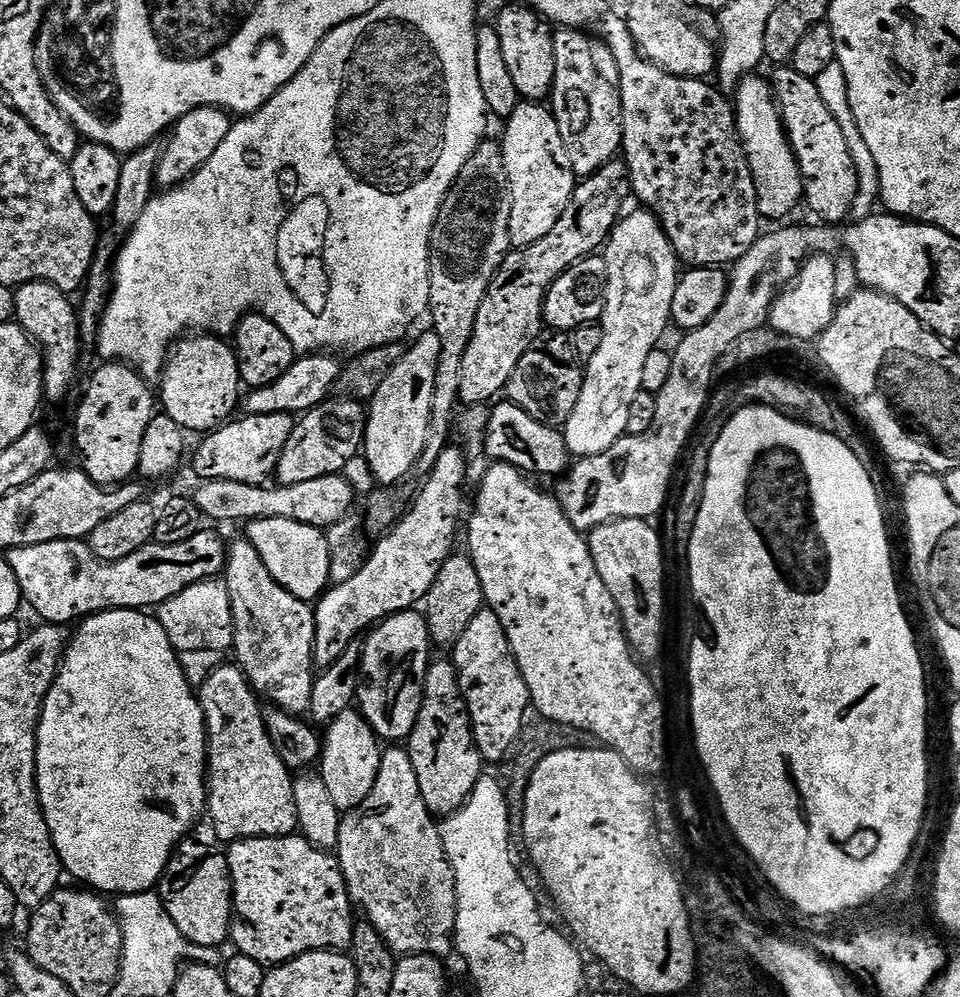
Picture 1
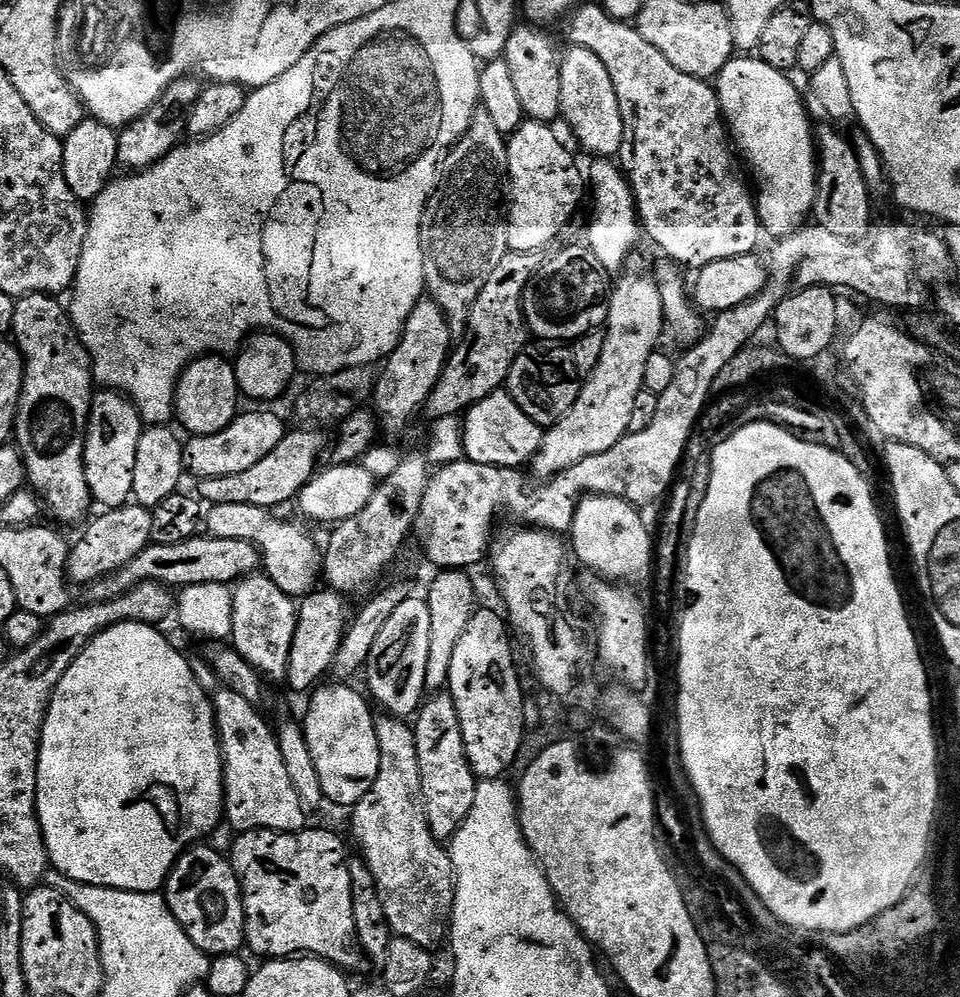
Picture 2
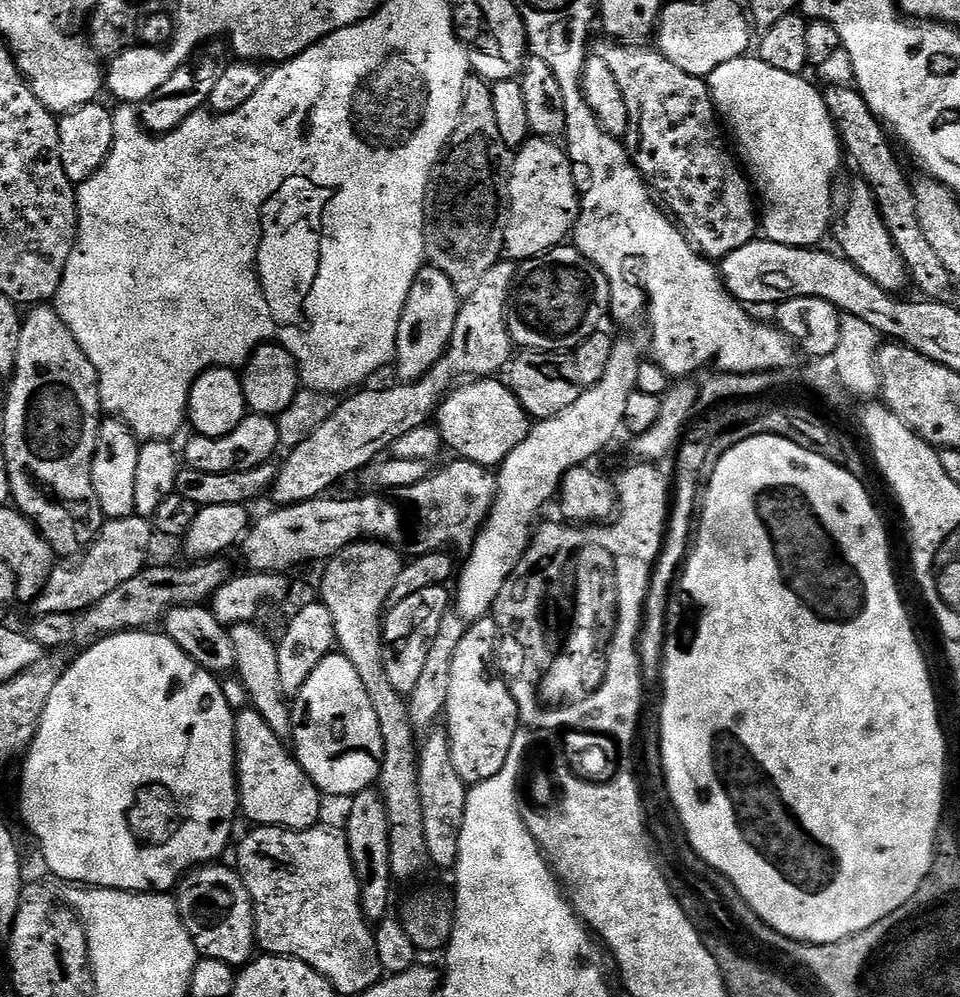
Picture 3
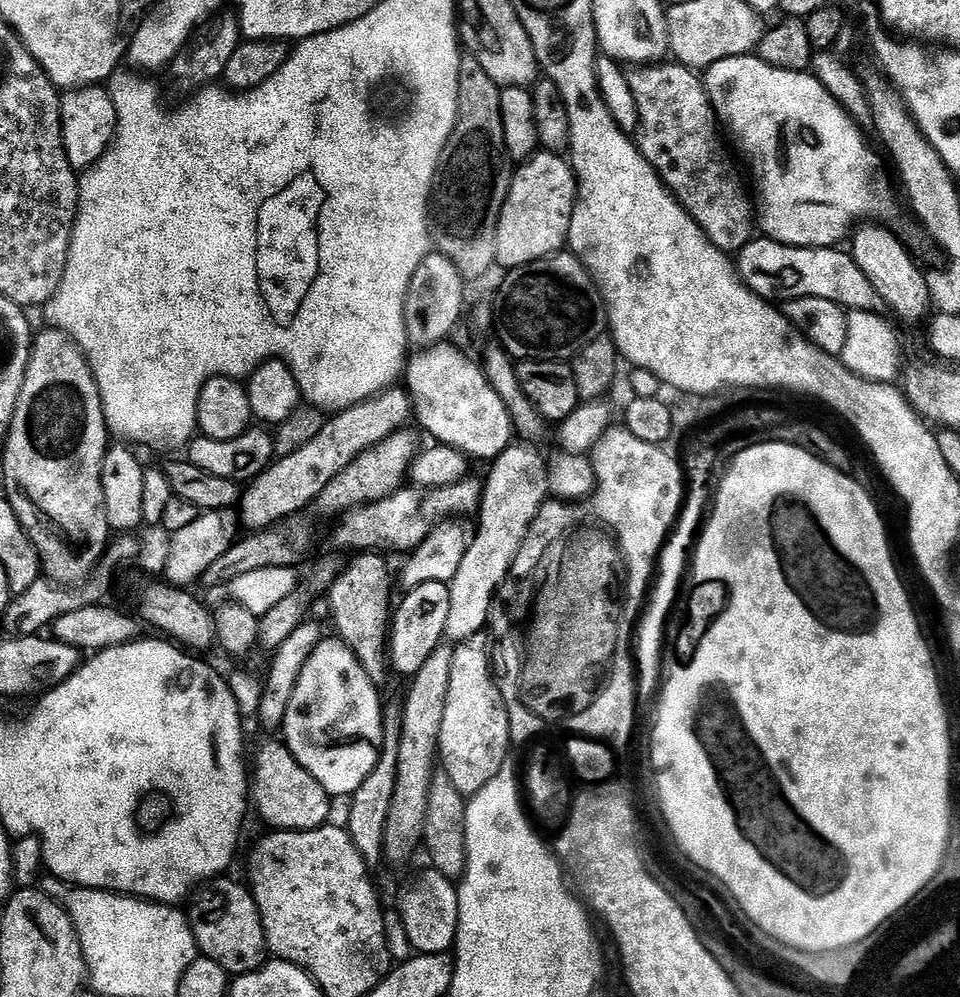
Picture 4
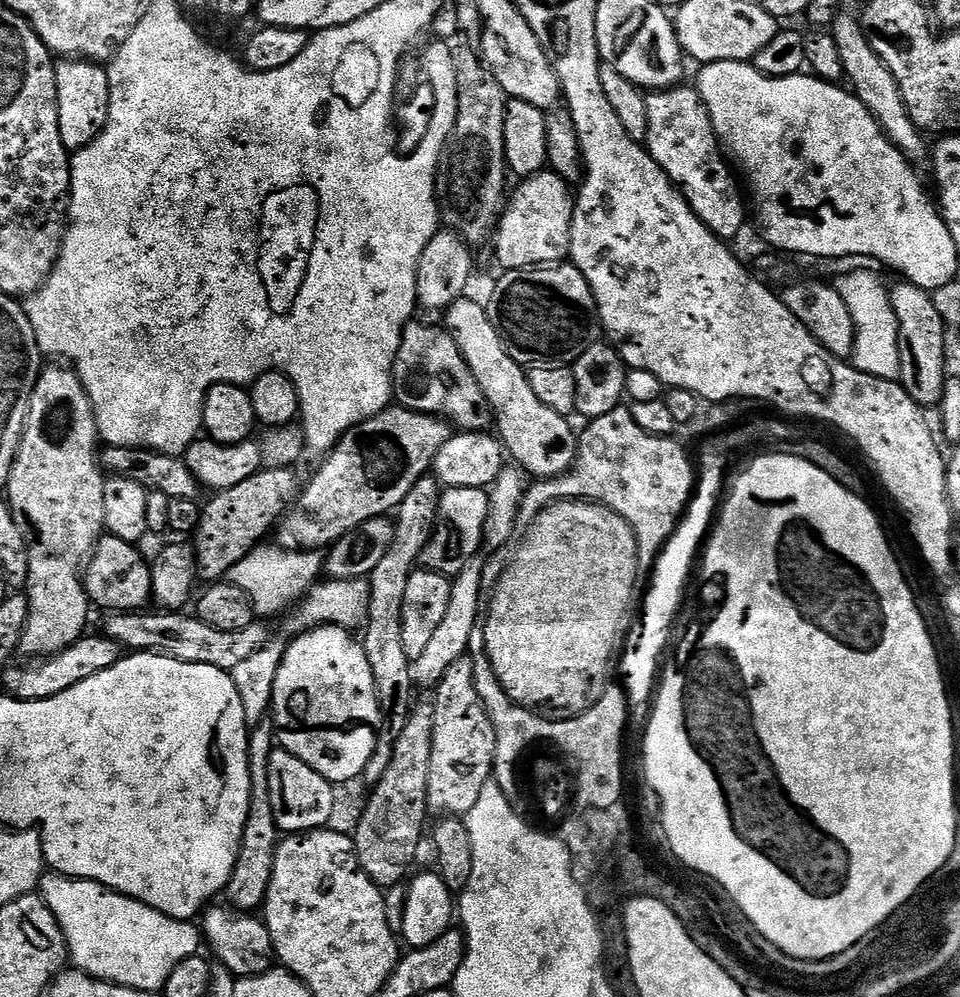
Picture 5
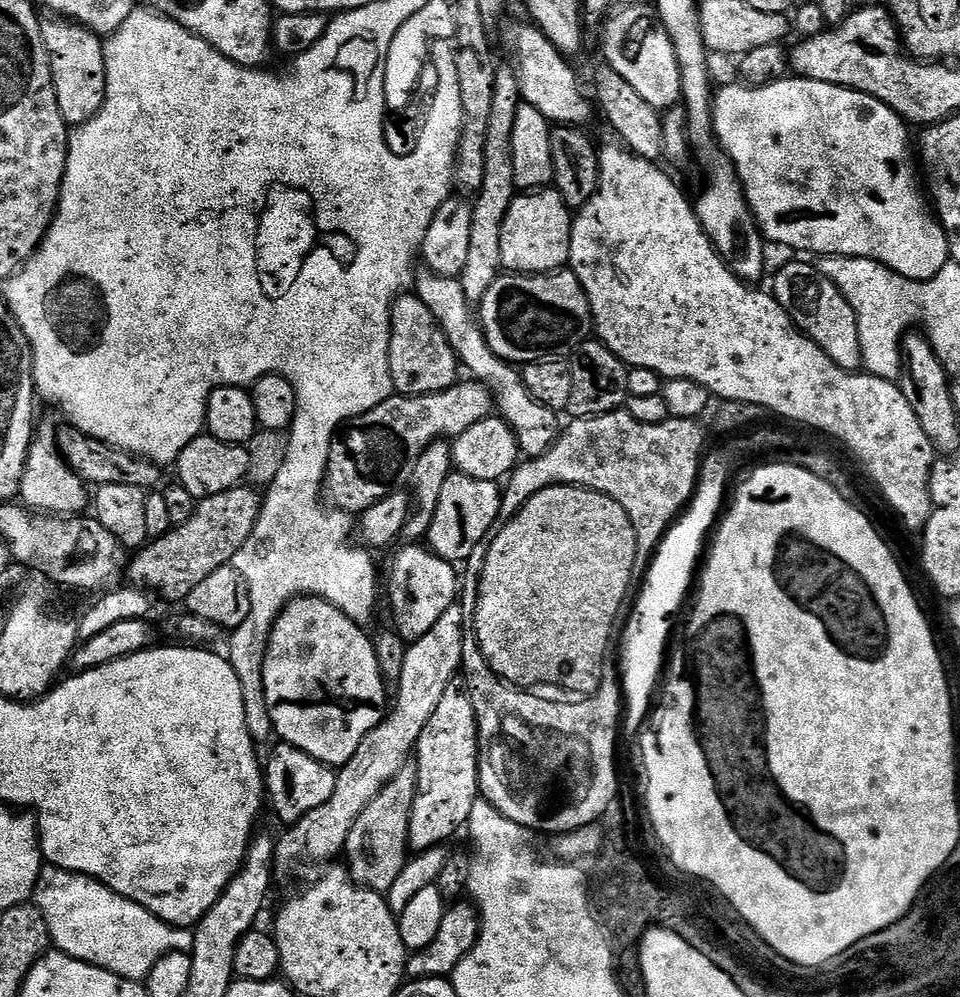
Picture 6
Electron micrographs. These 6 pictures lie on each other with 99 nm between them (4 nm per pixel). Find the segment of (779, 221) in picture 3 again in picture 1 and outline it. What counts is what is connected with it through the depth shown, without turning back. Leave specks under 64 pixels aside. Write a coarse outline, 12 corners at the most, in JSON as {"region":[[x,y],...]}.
{"region":[[771,83],[734,89],[736,133],[765,221],[804,187]]}

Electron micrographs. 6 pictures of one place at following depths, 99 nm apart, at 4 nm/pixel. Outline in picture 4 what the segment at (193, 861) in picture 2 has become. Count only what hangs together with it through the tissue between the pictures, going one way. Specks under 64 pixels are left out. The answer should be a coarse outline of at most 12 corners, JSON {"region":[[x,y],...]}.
{"region":[[229,878],[187,909],[199,955],[229,977],[269,955],[256,897]]}

